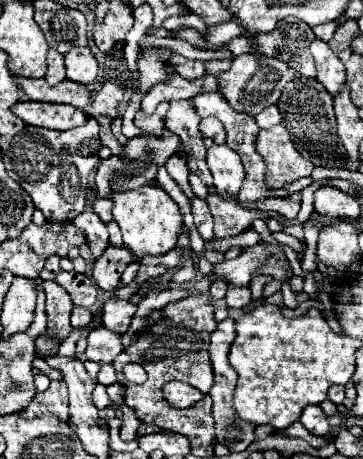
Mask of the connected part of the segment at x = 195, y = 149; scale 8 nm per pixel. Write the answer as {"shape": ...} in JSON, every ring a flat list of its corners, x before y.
{"shape":[[190,100,172,102,170,110,164,118,164,126,168,126,170,132,178,134,178,138,182,142,190,172,198,174,208,184,208,188,212,188,212,176,210,176,210,170,204,162,206,146,204,146,202,132,198,128,198,124,200,124,200,116,196,114,196,110,192,110]]}

